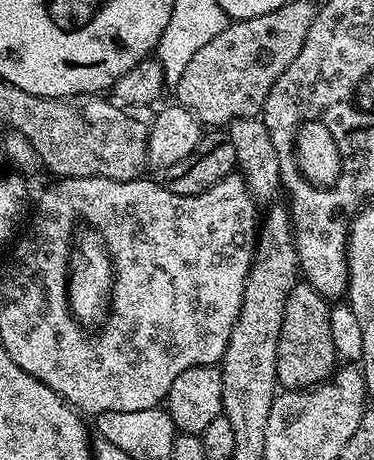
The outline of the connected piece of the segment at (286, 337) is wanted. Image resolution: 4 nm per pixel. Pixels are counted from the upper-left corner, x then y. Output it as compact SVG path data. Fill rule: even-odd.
M297 283L292 287L284 307L283 326L280 327L276 347L277 384L283 390L308 389L312 385L322 384L333 374L339 355L332 343L329 323L331 306L327 298L321 297L308 284Z

